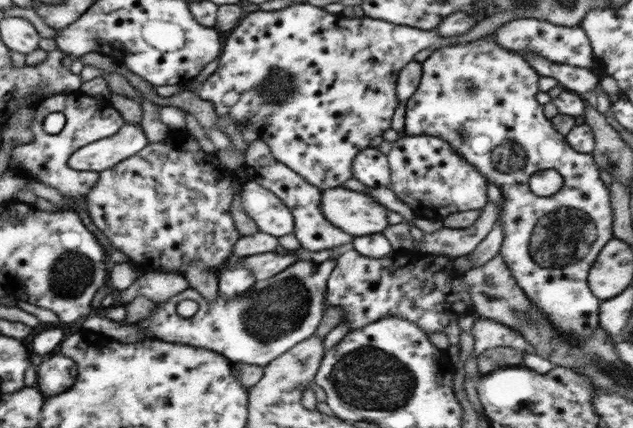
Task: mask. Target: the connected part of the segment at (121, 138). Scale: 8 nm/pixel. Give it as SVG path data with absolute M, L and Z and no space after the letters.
M128 122L116 134L78 149L72 156L71 165L79 171L102 173L134 156L148 143L141 125Z

